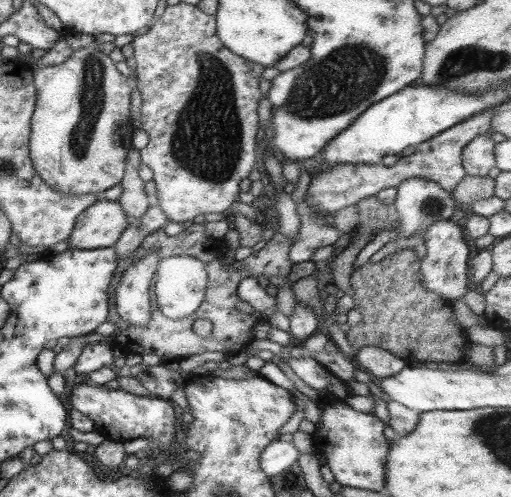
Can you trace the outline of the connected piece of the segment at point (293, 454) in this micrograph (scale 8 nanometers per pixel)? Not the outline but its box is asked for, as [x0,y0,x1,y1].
[260,439,301,477]

